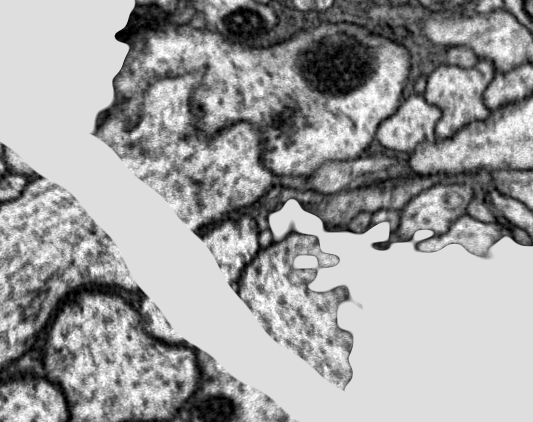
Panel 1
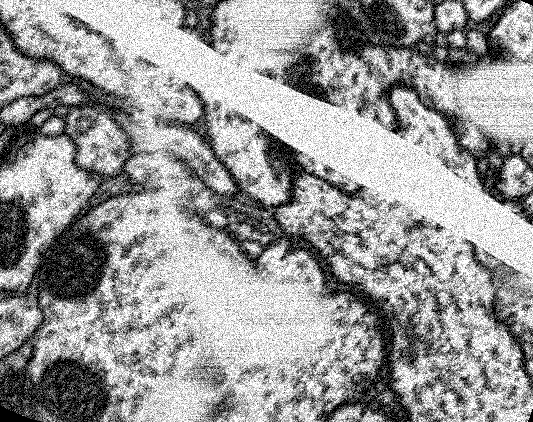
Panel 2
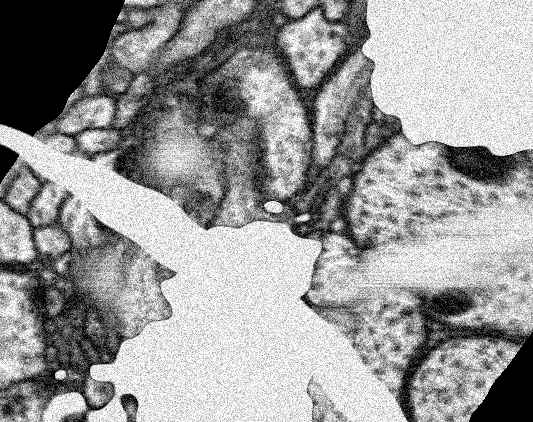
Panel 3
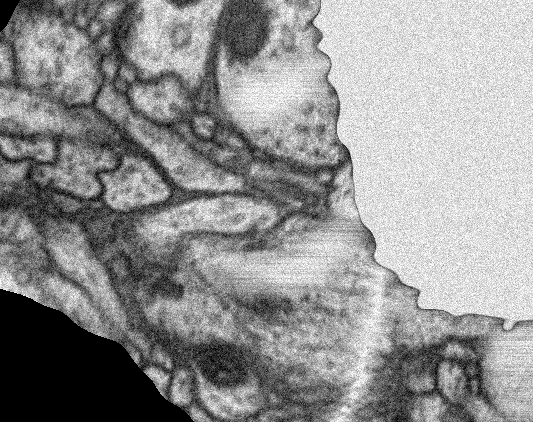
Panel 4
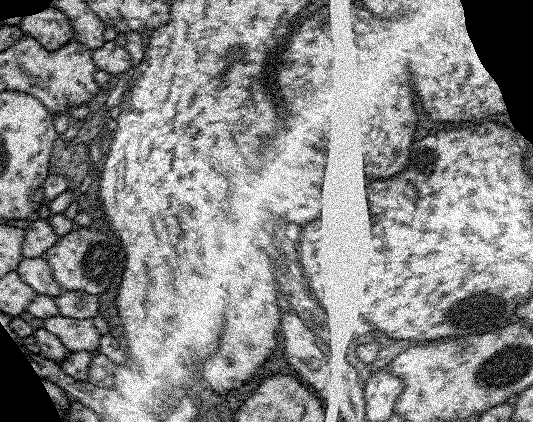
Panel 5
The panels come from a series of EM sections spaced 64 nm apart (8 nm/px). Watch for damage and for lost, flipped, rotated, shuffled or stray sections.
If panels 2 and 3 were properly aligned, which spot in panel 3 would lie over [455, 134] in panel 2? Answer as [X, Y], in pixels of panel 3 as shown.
[124, 318]

